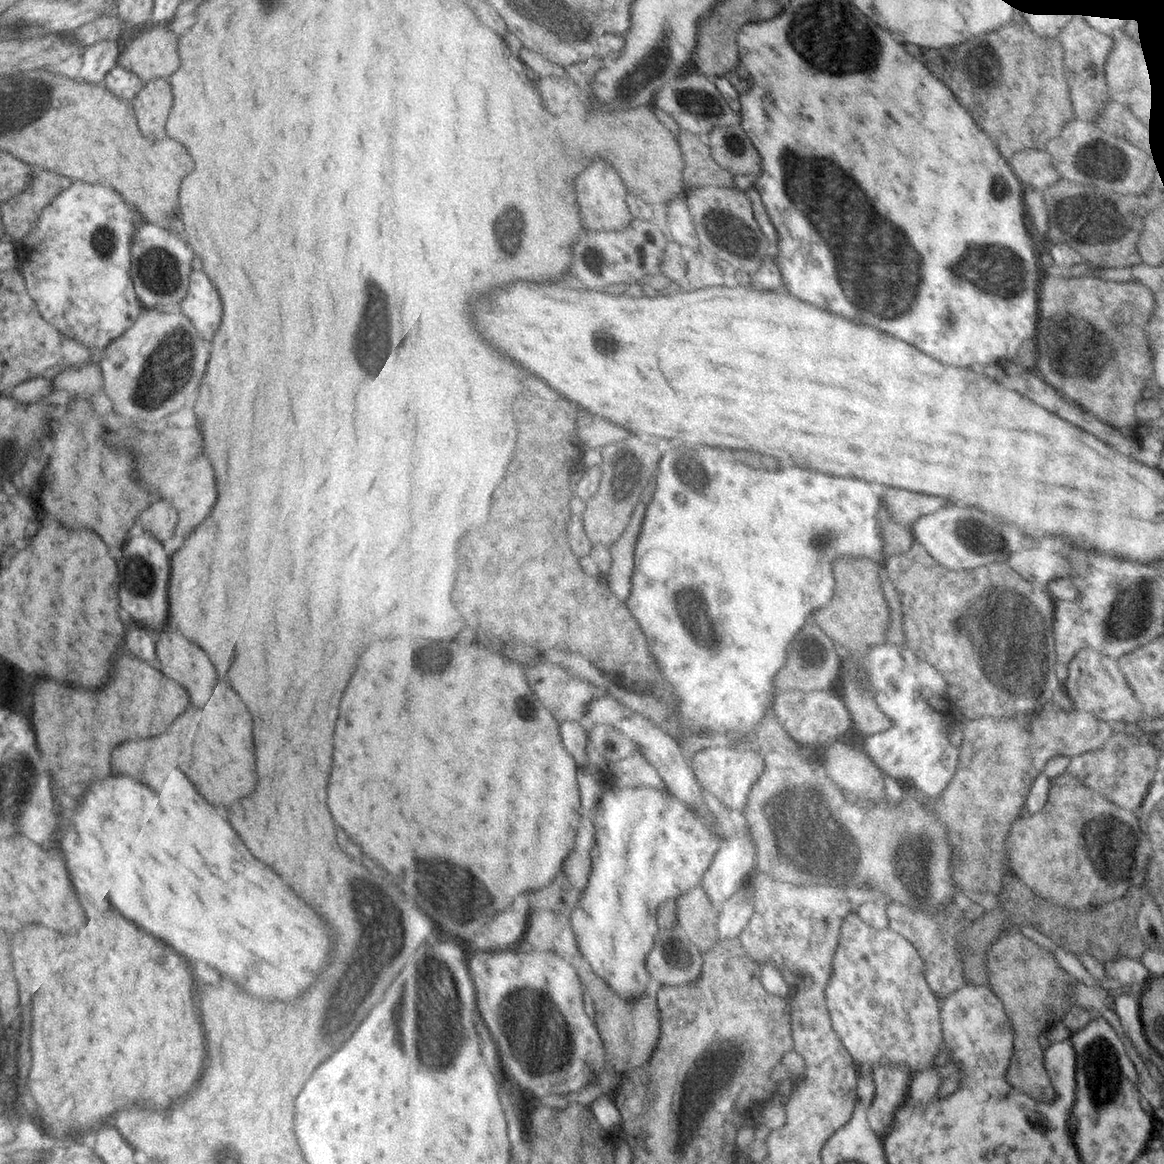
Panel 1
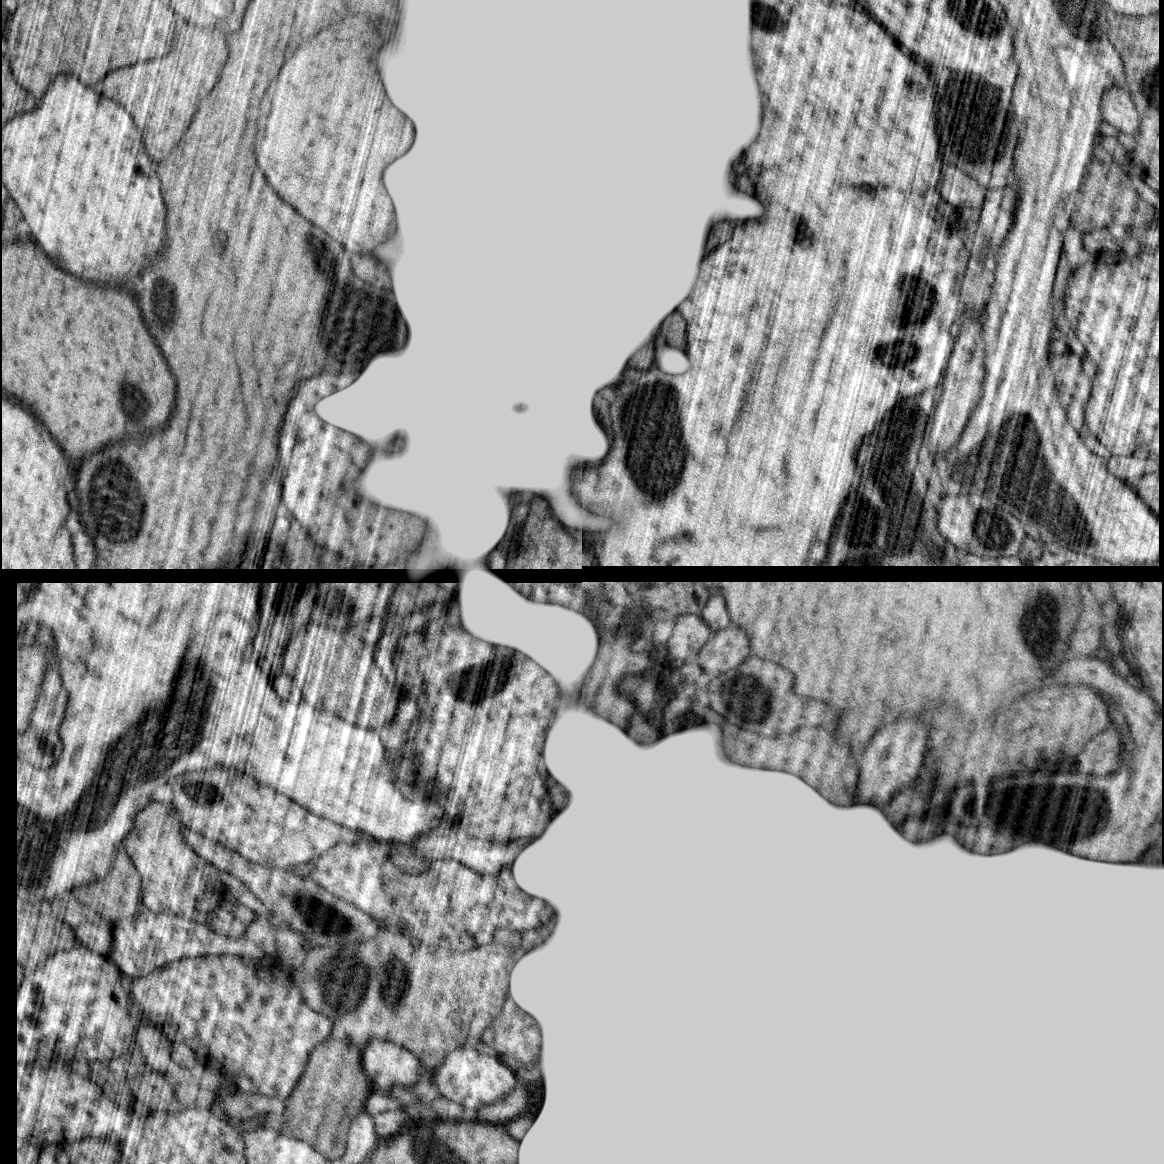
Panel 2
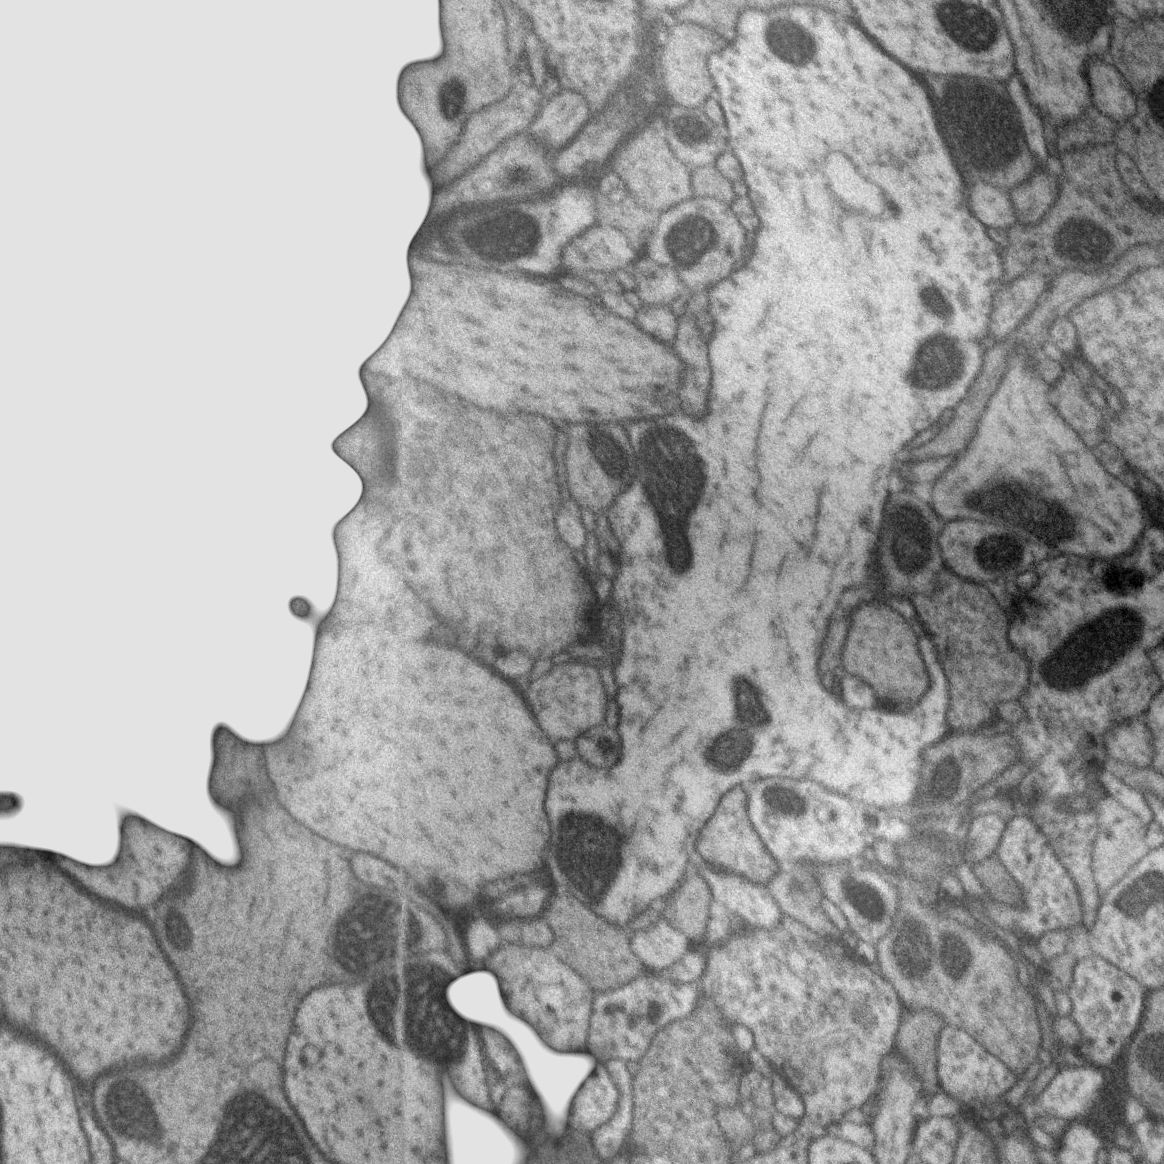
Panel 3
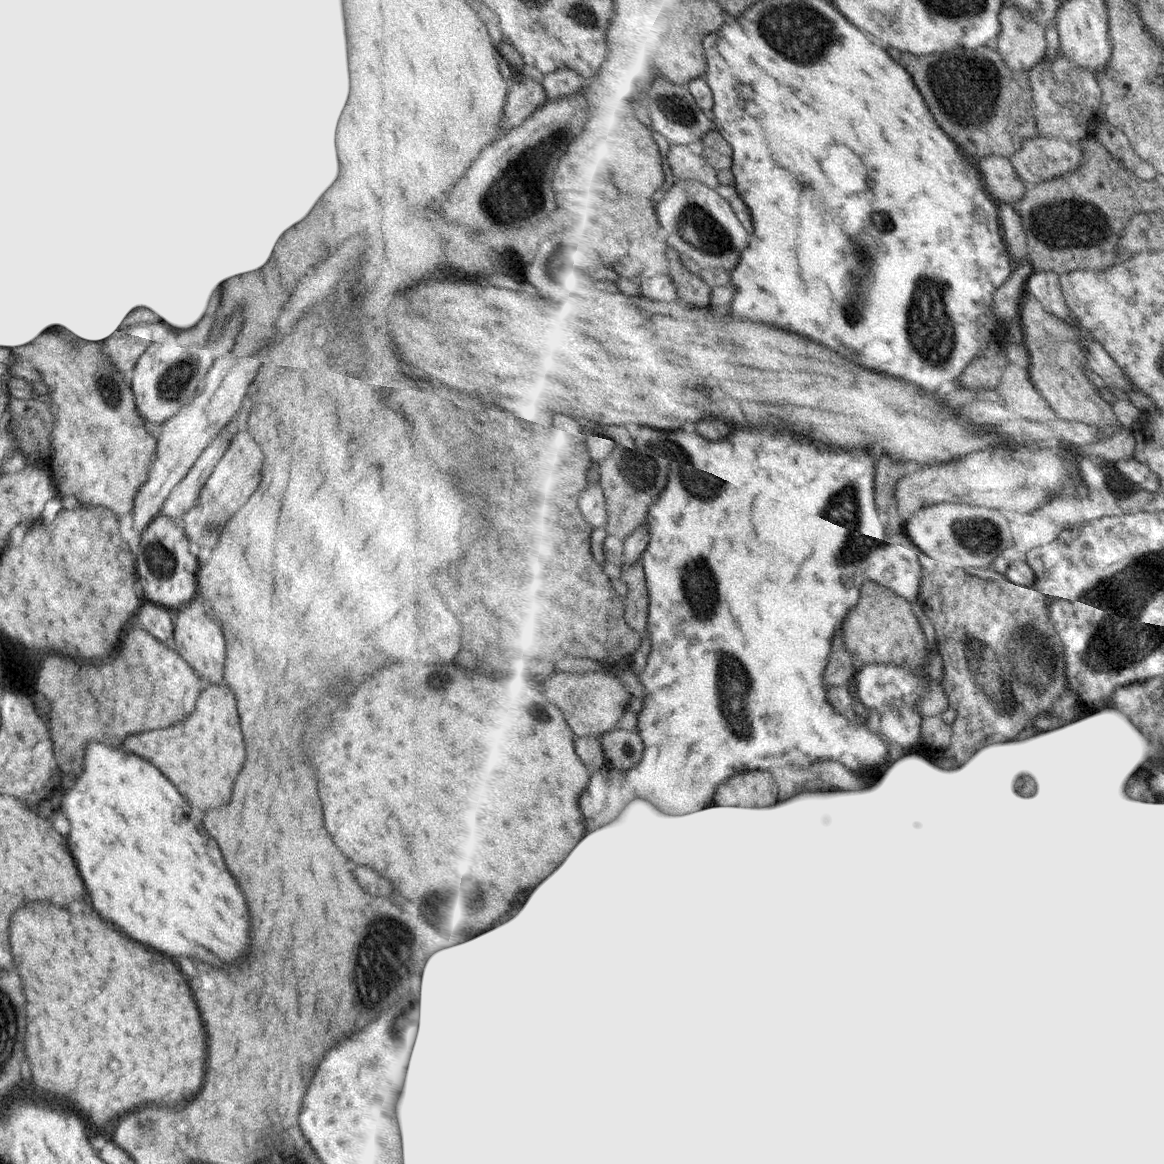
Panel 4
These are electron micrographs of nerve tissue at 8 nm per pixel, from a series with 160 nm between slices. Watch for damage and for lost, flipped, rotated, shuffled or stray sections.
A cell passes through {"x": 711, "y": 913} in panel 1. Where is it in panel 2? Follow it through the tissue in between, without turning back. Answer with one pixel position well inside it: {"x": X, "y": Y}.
{"x": 119, "y": 897}

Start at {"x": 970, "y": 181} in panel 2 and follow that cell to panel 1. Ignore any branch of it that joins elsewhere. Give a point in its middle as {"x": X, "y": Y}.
{"x": 1035, "y": 170}

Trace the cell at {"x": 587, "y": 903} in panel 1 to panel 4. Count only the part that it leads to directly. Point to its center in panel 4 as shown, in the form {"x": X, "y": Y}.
{"x": 754, "y": 560}

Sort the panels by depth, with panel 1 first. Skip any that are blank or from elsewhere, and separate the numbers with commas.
1, 4, 3, 2

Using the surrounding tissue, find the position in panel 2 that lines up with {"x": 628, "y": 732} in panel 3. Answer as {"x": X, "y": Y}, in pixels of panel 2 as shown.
{"x": 63, "y": 732}

